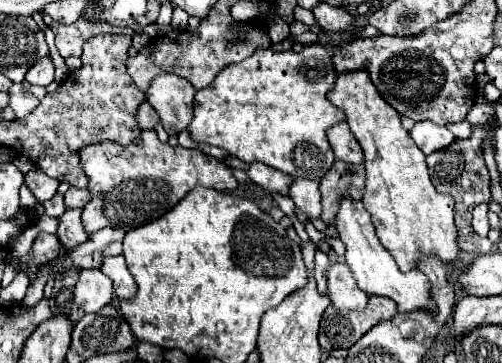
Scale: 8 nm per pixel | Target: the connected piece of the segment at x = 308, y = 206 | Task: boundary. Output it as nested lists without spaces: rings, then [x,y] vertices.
[[[295,179],[289,187],[289,197],[309,219],[319,219],[321,215],[321,195],[317,191],[317,185],[317,181]]]

